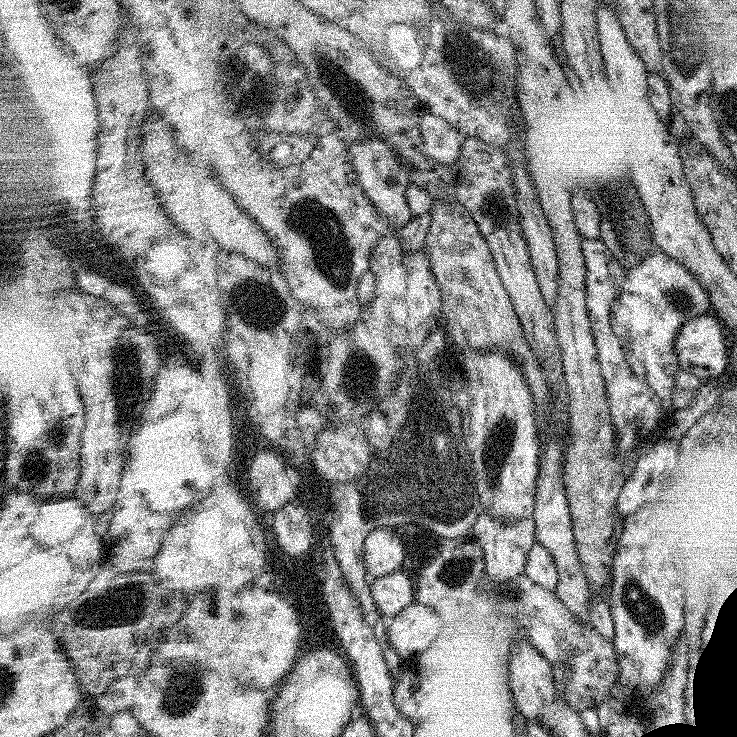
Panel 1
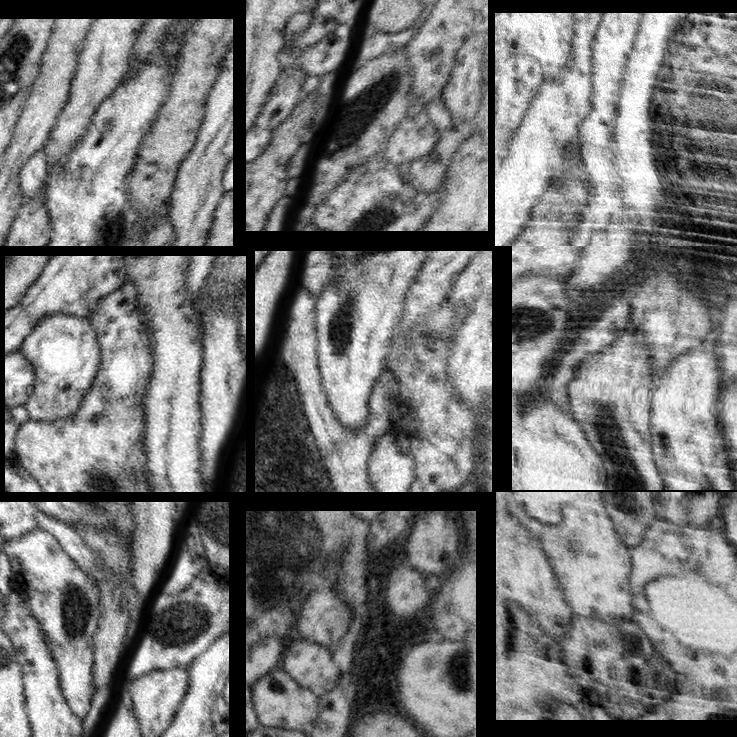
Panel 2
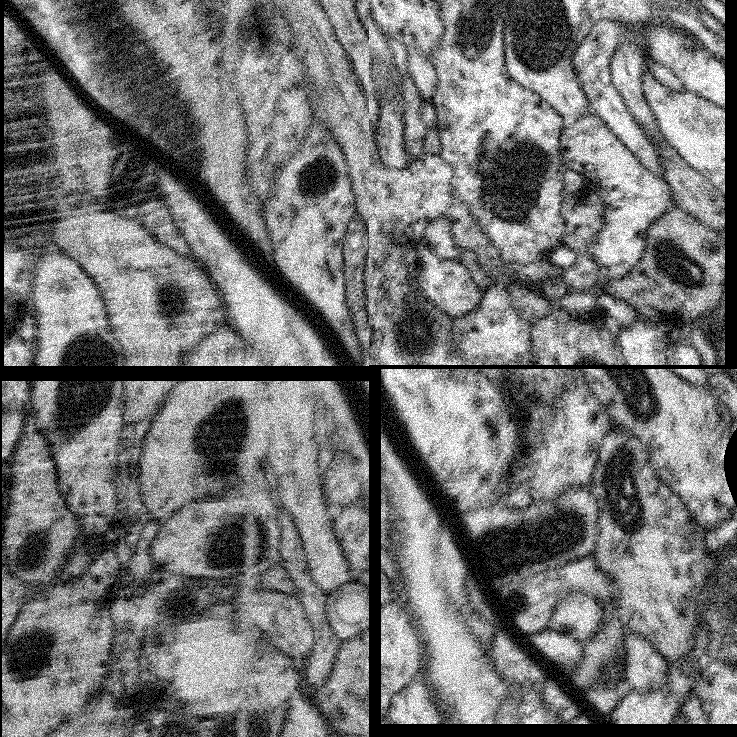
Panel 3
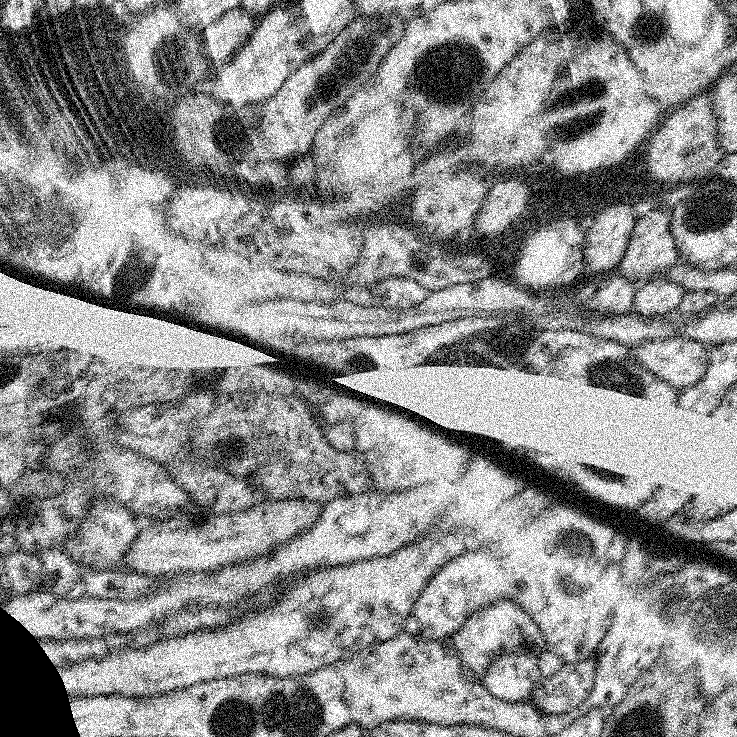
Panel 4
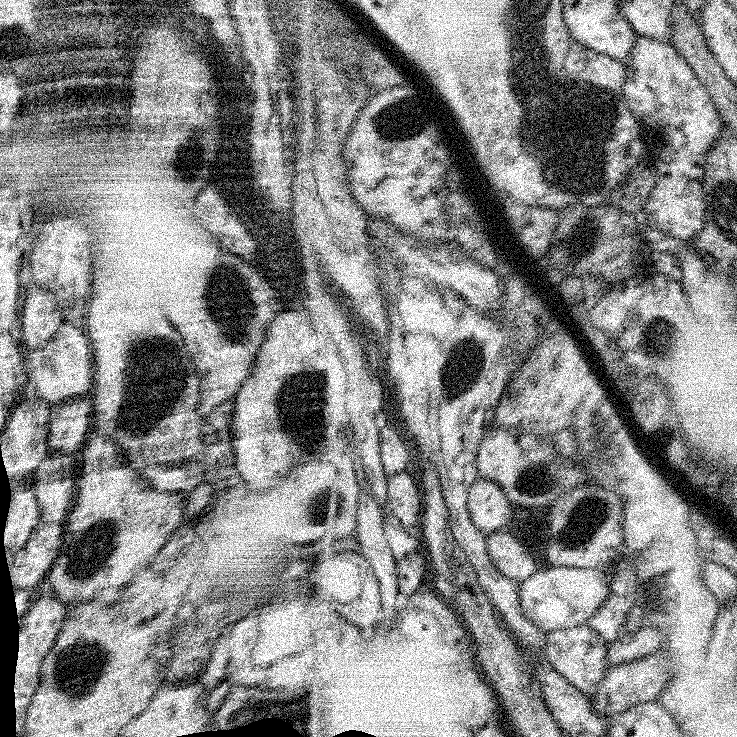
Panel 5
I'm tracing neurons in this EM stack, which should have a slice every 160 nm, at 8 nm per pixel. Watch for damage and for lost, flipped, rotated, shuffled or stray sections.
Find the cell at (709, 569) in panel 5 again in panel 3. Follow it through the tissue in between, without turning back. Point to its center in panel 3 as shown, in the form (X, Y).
(646, 670)

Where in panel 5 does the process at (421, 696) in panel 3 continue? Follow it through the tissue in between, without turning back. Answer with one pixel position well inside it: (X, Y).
(471, 701)

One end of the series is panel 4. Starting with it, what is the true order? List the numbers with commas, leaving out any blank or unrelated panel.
4, 2, 1, 5, 3

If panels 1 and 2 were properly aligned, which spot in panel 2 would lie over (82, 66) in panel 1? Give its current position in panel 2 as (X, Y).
(594, 51)

